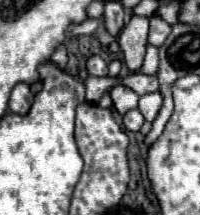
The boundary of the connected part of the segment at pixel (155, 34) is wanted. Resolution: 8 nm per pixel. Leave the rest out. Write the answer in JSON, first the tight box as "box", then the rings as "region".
{"box":[148,16,170,46],"region":[[[150,16],[150,32],[148,32],[148,44],[162,46],[166,36],[170,34],[170,24],[164,22],[160,16]]]}

